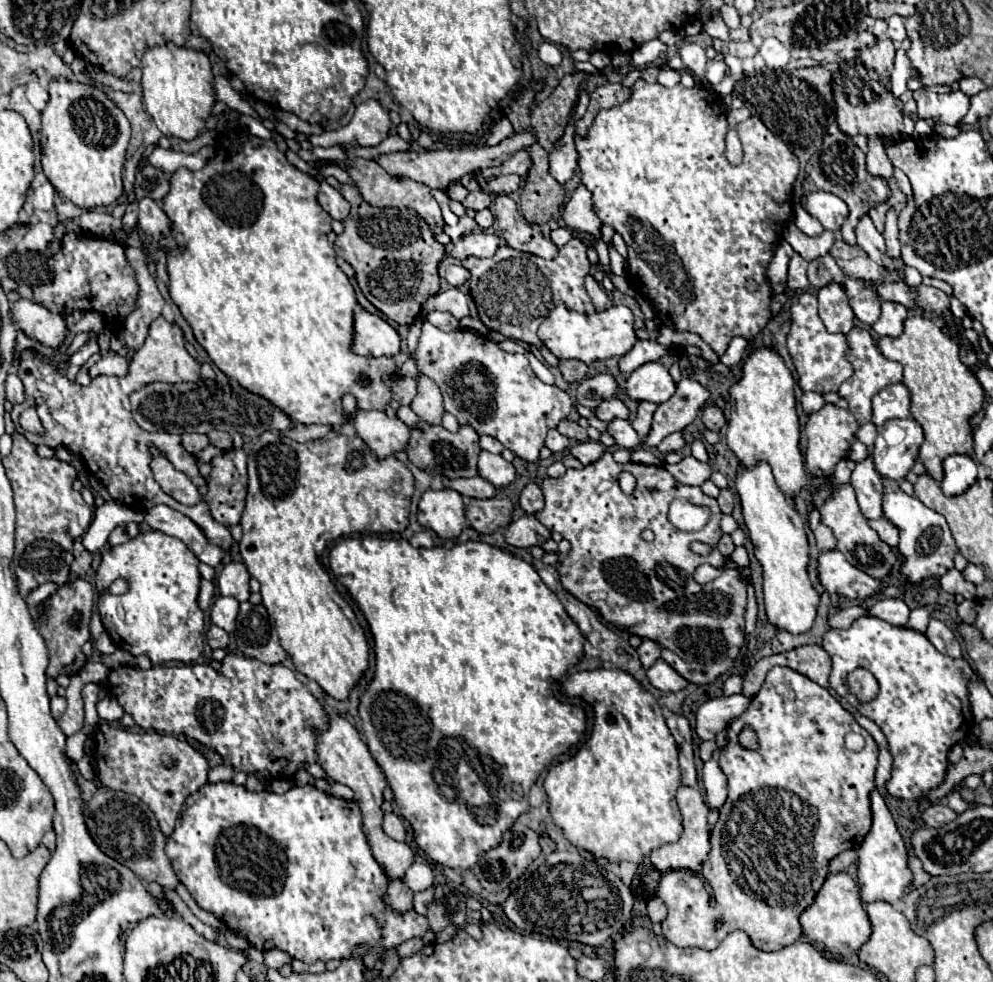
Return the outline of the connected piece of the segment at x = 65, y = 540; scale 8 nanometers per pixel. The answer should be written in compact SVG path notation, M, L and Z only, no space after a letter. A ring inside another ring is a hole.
M18 432L12 434L12 440L12 452L2 458L2 462L12 484L16 504L14 570L18 576L18 590L26 596L44 582L62 586L68 580L70 564L74 562L72 546L74 540L88 530L92 508L86 506L80 492L72 488L78 472L70 464L56 458L40 458L36 454L36 446Z

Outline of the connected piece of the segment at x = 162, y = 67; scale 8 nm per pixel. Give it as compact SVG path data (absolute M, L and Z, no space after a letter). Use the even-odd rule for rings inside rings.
M168 42L164 46L146 48L140 68L144 106L158 130L170 138L182 140L194 140L202 134L214 104L214 76L208 56L200 50L190 50Z

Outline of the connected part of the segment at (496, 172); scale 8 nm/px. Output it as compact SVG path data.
M518 150L518 152L514 152L508 160L504 160L500 166L484 168L484 170L480 170L478 174L480 174L484 180L494 180L494 178L506 176L506 174L524 176L524 174L528 172L528 166L530 166L530 156L528 156L524 150Z

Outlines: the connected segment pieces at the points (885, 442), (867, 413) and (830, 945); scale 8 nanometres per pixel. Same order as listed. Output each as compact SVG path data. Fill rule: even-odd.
M906 418L906 420L886 422L876 438L876 446L872 452L872 460L878 474L890 480L904 478L918 456L918 448L922 440L924 440L924 434L916 420ZM888 436L890 438L900 436L900 438L888 440Z
M852 328L852 330L846 334L846 340L848 340L848 352L846 352L846 354L848 354L848 362L850 362L852 368L854 368L854 374L840 384L838 394L840 394L844 400L848 400L850 412L854 414L854 418L858 420L858 424L864 424L864 422L870 422L870 418L872 418L872 406L870 406L872 396L878 394L882 388L886 388L886 386L890 386L890 384L902 382L902 366L900 366L898 362L886 360L886 358L878 352L878 348L876 348L872 336L870 336L866 330L862 330L862 328Z
M844 872L828 874L820 892L814 896L814 902L800 914L802 932L810 938L812 944L830 952L832 956L854 956L860 946L870 938L872 928L868 914L864 914L862 900L858 894L858 884Z

